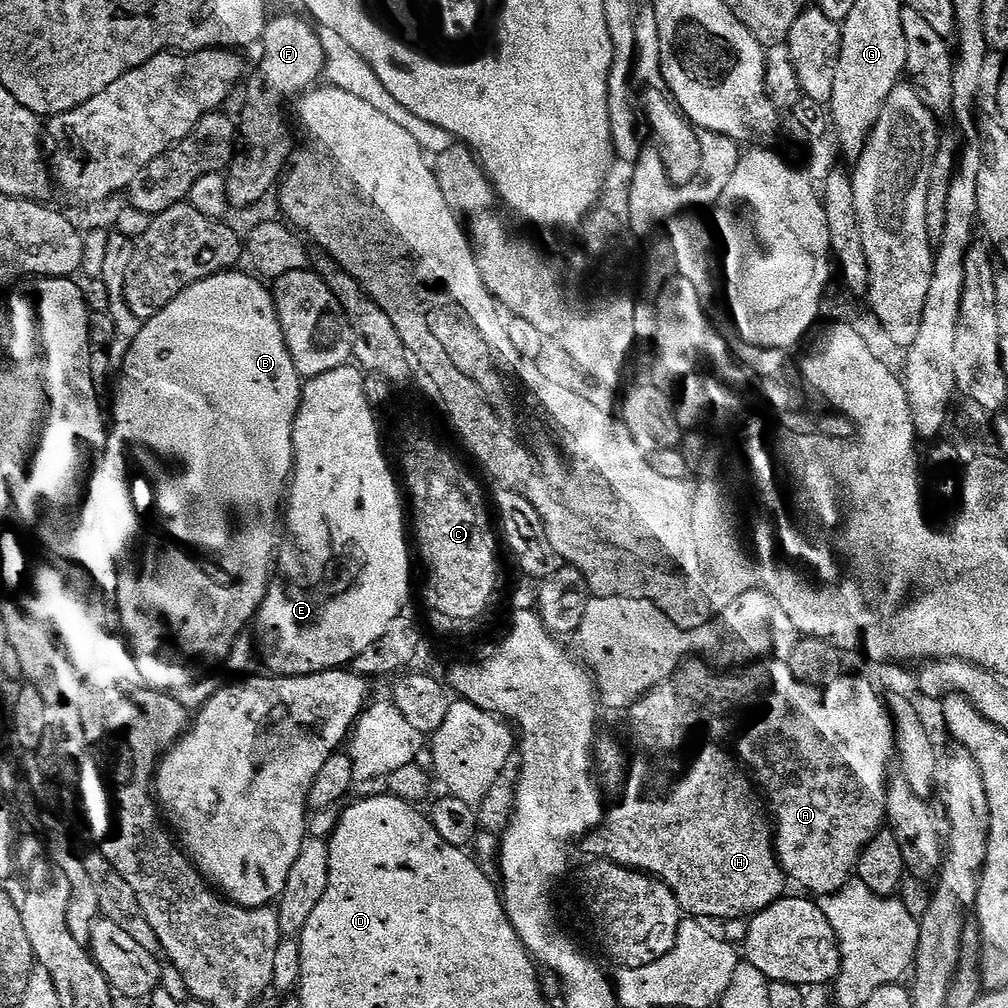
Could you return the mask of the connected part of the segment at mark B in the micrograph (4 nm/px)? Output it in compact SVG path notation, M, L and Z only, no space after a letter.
M240 271L220 272L217 276L211 276L190 286L182 294L178 294L174 302L160 309L158 315L151 316L149 320L141 323L140 333L123 353L124 373L120 376L120 389L116 392L116 405L113 406L112 412L110 408L110 436L116 442L136 444L136 456L140 456L140 460L148 464L148 472L156 476L160 508L164 508L164 516L168 516L168 524L172 524L172 532L176 532L176 536L184 536L184 540L192 540L192 544L204 544L204 548L212 548L212 552L216 552L216 556L220 556L220 560L228 564L228 574L268 574L268 556L278 556L276 515L279 512L281 515L282 497L294 472L292 431L296 429L296 415L300 412L302 377L294 366L294 358L286 344L284 331L280 328L276 301L269 285L255 275L247 276Z

